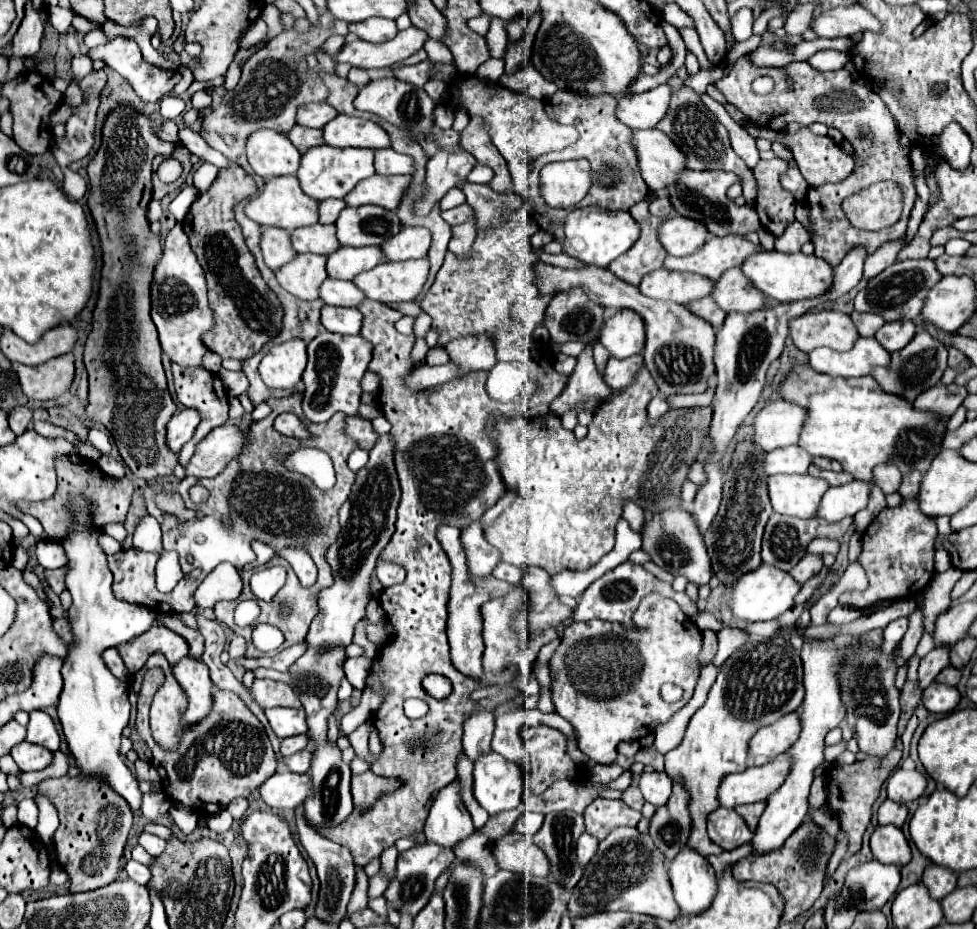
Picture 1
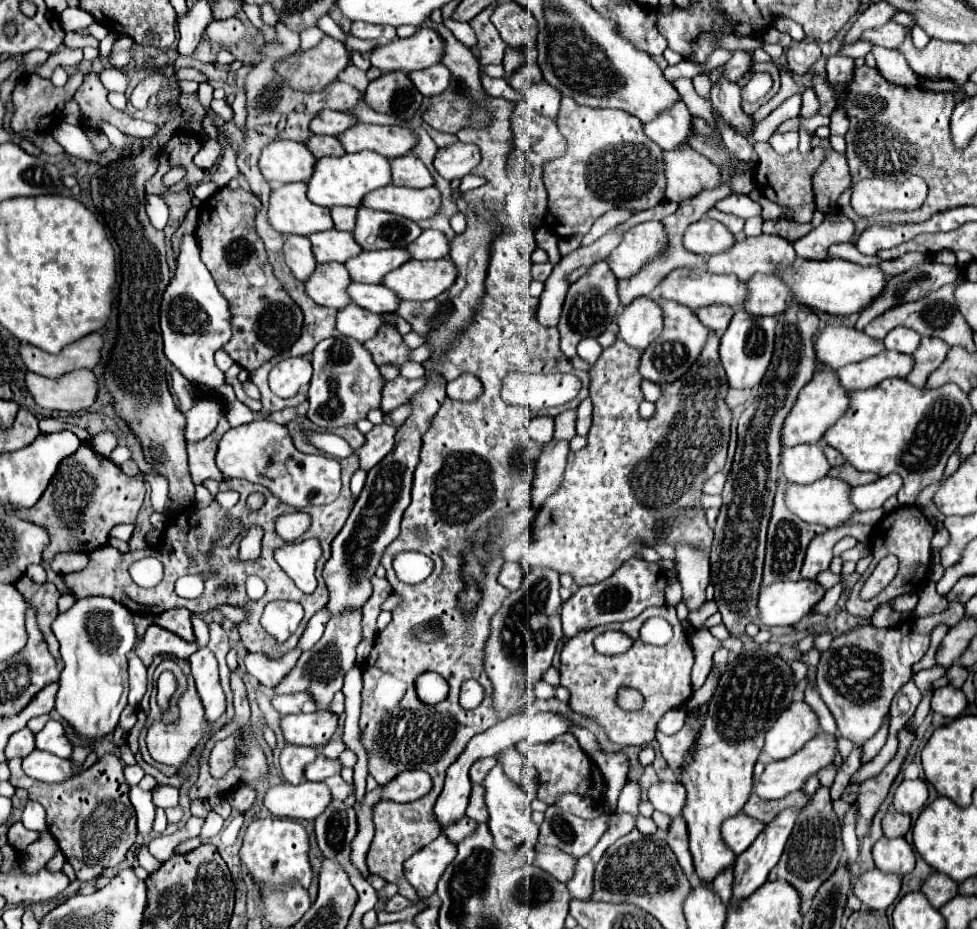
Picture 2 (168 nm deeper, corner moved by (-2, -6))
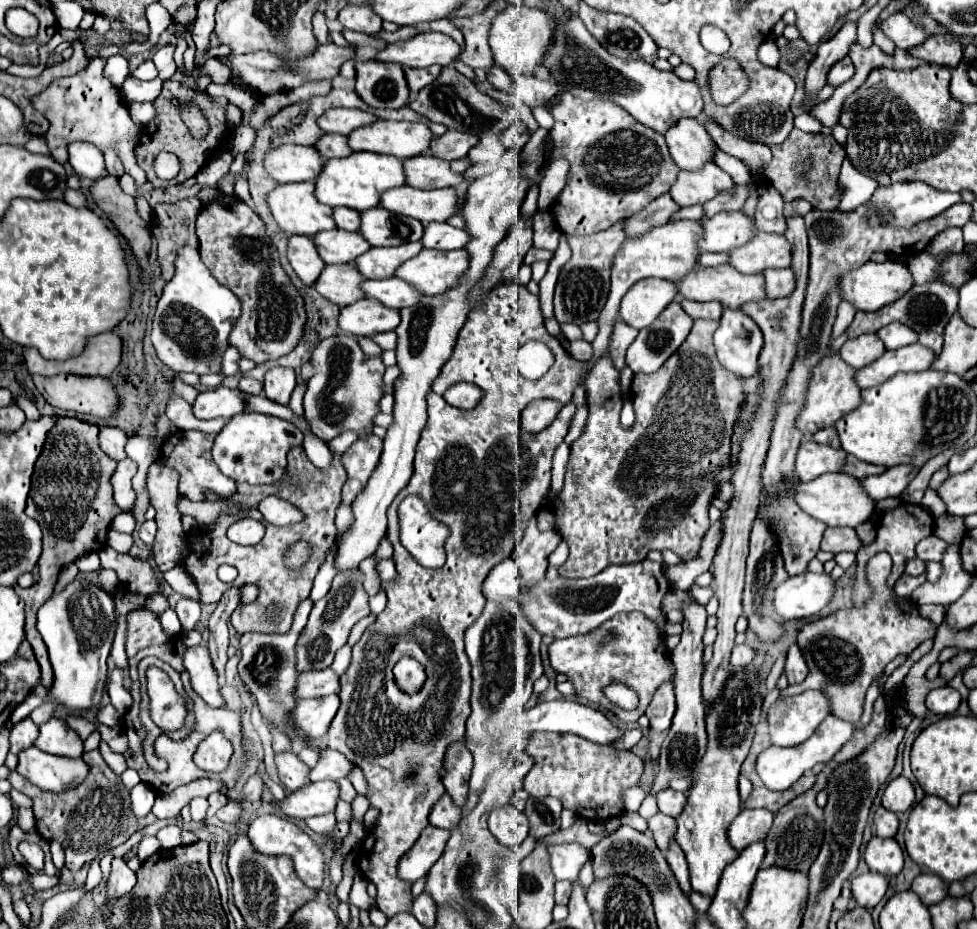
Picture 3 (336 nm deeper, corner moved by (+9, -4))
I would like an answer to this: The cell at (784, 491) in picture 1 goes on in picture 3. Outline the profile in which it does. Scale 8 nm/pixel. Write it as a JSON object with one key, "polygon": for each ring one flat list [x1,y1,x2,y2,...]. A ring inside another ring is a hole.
{"polygon":[[842,472,824,474,812,482,798,484,796,502,804,512,814,516,816,520,822,520,828,526,850,526,850,528,864,524,876,508,876,502,872,502,872,498,868,498,868,494,864,494,860,480,852,478,850,474,842,474]]}

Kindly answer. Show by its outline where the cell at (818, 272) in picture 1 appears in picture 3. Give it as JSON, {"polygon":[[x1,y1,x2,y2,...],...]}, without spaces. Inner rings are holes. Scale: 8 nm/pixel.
{"polygon":[[886,260,882,264,866,262,858,270,852,270,840,276,842,298,850,300,858,310,864,310,864,312,874,312,886,304,892,304,894,300,900,300,912,286,914,286,914,280,908,266,900,262,892,262,892,260]]}

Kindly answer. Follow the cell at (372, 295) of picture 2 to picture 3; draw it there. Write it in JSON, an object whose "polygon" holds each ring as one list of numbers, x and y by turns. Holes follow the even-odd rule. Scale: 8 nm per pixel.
{"polygon":[[396,276,386,278,386,280,366,280,362,288,368,298,376,298,384,306,390,306,390,308,414,306,424,296,414,286,408,286,408,282]]}

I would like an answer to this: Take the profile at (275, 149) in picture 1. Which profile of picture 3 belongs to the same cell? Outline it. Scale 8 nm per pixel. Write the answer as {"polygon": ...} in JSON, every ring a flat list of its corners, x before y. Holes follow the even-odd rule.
{"polygon":[[286,144,286,146,276,146,268,152,266,160,264,160,264,166,268,170,268,174,272,178,276,178,280,184,288,184,288,182,314,182,315,189,315,180,320,176,320,170,324,166,324,160,320,158,320,154,316,154,316,148,314,146,296,146,296,144]]}

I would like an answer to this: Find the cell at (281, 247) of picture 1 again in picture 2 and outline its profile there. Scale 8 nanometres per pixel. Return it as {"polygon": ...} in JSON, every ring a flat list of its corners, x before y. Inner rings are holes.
{"polygon":[[285,236,283,242,283,260,289,266,291,274,297,280,305,280,317,266,313,254,311,254,311,242,303,236]]}

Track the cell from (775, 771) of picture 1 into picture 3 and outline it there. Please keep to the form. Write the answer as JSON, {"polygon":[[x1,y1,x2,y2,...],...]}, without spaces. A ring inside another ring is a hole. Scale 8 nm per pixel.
{"polygon":[[828,714,828,718,824,718,824,722,818,726,818,730,806,742,802,742,798,746,790,746,790,748,782,748,782,746,770,746,770,748,766,748,758,756,758,764,756,764,758,776,760,776,760,780,770,790,786,790,806,770,810,770,814,764,818,764,818,762,830,762,834,758,834,754,842,748,842,744,852,738,852,732,854,732,854,724,844,722,842,718,834,718,834,714]]}

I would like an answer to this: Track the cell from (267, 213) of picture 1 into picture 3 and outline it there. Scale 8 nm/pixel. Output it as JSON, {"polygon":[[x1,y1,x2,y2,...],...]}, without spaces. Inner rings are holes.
{"polygon":[[314,182,280,184,268,194,268,204,278,226,288,234,314,236,336,228,332,208,316,202]]}

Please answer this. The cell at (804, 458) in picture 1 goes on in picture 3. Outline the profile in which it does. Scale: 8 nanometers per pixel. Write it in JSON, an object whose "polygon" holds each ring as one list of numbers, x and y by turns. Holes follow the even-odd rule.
{"polygon":[[804,440,796,454,796,474,802,482,810,482,826,472,840,472,846,452,832,446,820,446,818,442]]}

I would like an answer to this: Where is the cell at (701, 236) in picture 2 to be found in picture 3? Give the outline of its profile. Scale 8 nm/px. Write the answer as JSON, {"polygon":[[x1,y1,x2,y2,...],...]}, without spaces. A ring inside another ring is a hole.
{"polygon":[[720,212,704,222,704,234,698,240,698,248,706,252,726,252,736,246,744,246,754,238,754,218,738,212]]}

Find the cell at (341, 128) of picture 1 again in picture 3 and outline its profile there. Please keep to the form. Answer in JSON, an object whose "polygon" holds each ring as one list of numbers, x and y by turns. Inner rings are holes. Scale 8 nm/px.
{"polygon":[[378,120,370,126,354,130,348,136,348,144,352,150,392,154,406,160,430,150,432,136,432,130,420,122]]}

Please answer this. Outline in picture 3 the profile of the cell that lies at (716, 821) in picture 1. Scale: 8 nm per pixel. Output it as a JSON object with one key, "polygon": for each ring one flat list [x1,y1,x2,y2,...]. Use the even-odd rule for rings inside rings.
{"polygon":[[742,810,738,818,728,828,728,838,736,850,744,850,752,842,766,840,768,830,772,828,774,814,770,810]]}

